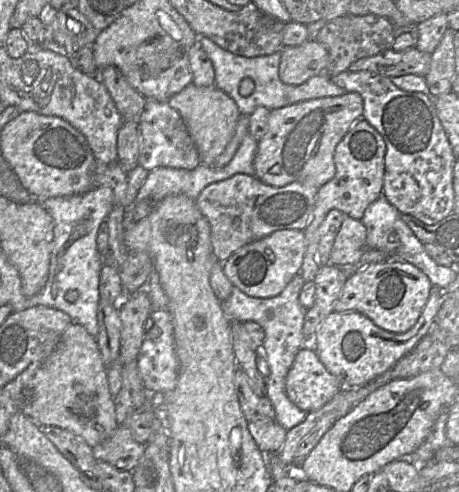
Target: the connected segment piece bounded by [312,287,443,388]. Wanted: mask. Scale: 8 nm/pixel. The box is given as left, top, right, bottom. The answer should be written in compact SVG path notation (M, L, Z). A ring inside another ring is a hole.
M433 287L415 325L405 333L394 334L377 327L357 312L333 311L318 326L312 340L313 350L325 368L340 379L344 388L358 388L371 382L408 354L426 336L442 304L442 292Z

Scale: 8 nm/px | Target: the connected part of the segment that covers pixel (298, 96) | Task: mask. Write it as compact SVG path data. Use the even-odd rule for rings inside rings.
M199 36L198 42L213 64L215 86L234 100L240 115L249 116L256 108L261 106L273 110L303 101L341 96L346 93L343 88L333 83L330 76L326 74L313 76L300 85L285 84L279 76L281 51L264 56L244 57L222 49L211 39L204 36ZM246 78L254 82L254 90L250 95L244 97L239 93L239 85Z

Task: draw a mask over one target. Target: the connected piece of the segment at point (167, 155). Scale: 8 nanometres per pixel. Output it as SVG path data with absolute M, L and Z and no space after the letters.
M147 99L144 110L138 121L138 128L140 132L140 154L138 158L138 165L145 168L147 171L157 167L170 167L191 170L201 164L198 151L187 130L184 120L177 110L168 105L168 102Z

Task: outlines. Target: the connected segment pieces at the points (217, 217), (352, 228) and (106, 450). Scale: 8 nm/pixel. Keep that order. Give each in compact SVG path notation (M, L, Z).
M235 174L206 186L195 201L210 225L213 255L216 260L224 262L244 245L275 231L304 231L312 216L317 191L317 188L300 182L274 187L263 183L255 175Z
M345 216L331 250L330 263L338 267L353 266L366 249L364 224L361 220Z
M118 426L115 433L92 448L96 461L107 462L119 470L132 471L143 456L145 444L138 443L131 431Z

